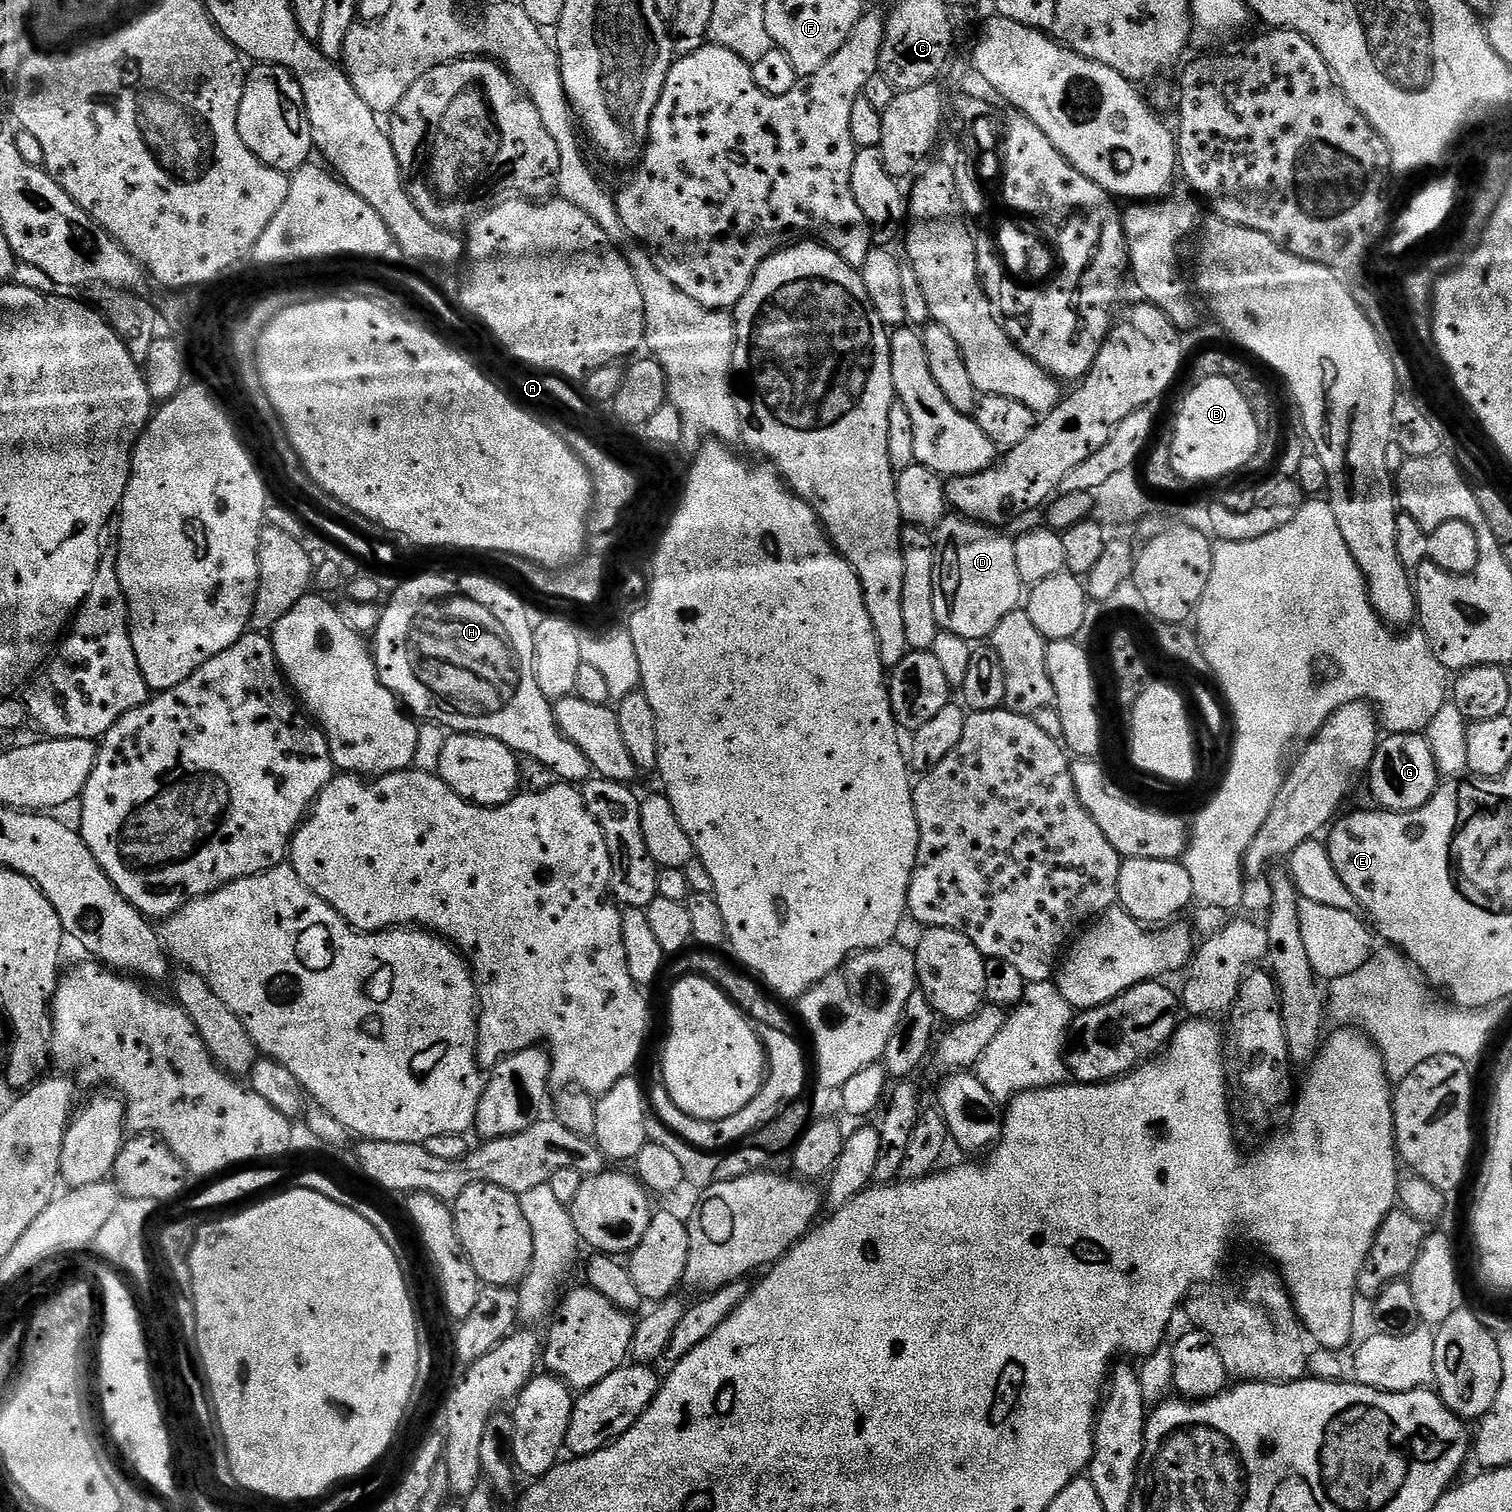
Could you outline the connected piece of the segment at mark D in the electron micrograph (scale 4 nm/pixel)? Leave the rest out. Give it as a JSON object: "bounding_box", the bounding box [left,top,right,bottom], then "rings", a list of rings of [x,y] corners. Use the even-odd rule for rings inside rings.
{"bounding_box":[934,514,1026,642],"rings":[[[956,514],[949,515],[935,529],[934,618],[938,618],[941,630],[970,642],[984,642],[992,637],[1006,614],[1021,607],[1026,585],[1018,574],[1016,541],[1000,532],[999,527],[978,524]]]}

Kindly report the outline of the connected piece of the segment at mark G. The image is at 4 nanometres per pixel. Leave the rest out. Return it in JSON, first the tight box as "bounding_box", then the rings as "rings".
{"bounding_box":[1366,732,1442,812],"rings":[[[1414,732],[1385,735],[1376,747],[1366,778],[1373,798],[1380,803],[1377,805],[1390,812],[1413,812],[1426,806],[1442,780],[1427,735]]]}

